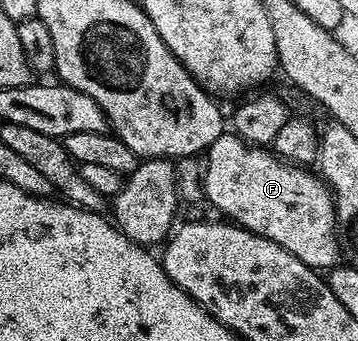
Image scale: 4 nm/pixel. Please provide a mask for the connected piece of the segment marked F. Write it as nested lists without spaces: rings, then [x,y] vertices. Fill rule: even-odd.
[[[226,131],[206,150],[202,180],[206,201],[225,213],[220,215],[229,222],[286,247],[290,255],[317,271],[341,264],[332,190],[311,168],[293,165],[259,145],[245,145],[241,137]]]

